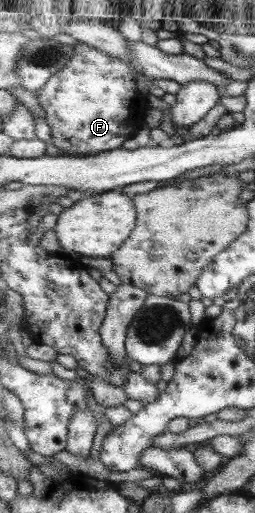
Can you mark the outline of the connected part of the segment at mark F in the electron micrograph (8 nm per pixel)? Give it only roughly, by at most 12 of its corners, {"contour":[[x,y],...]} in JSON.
{"contour":[[87,44],[36,91],[63,155],[119,149],[149,106]]}

